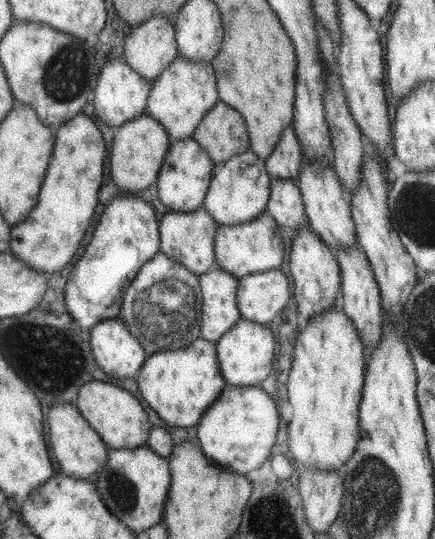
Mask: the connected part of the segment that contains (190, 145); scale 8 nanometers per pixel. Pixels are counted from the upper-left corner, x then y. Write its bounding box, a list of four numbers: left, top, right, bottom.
[157,137,214,212]

